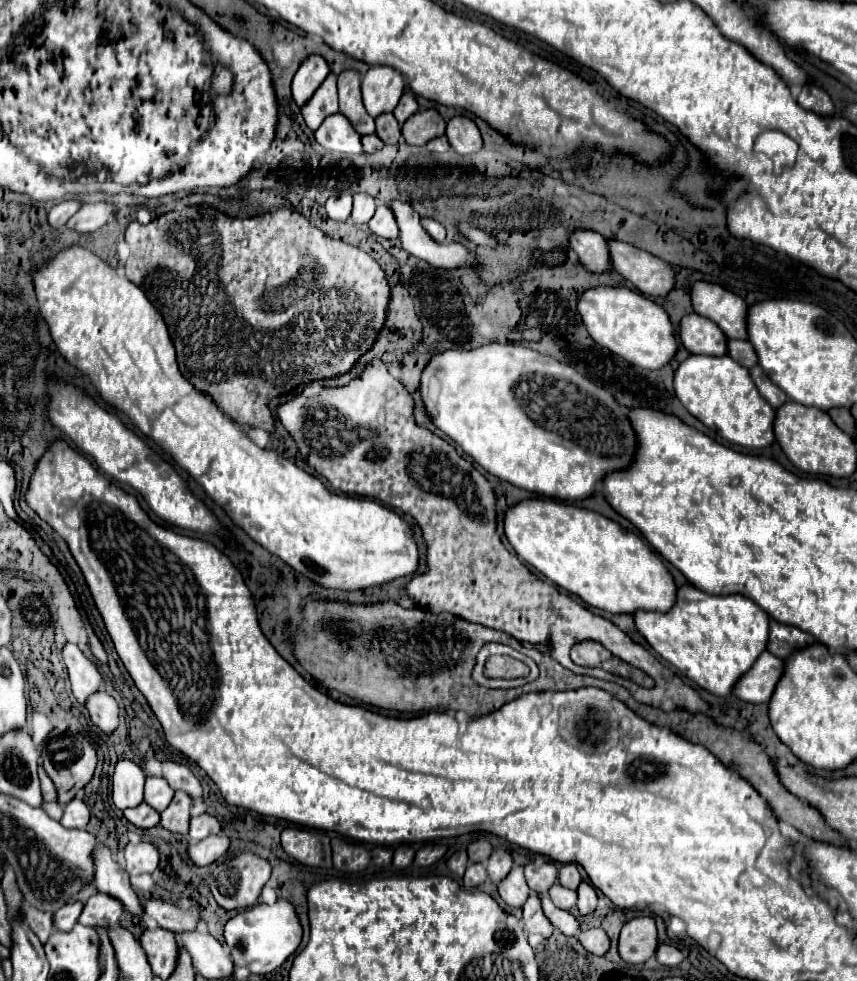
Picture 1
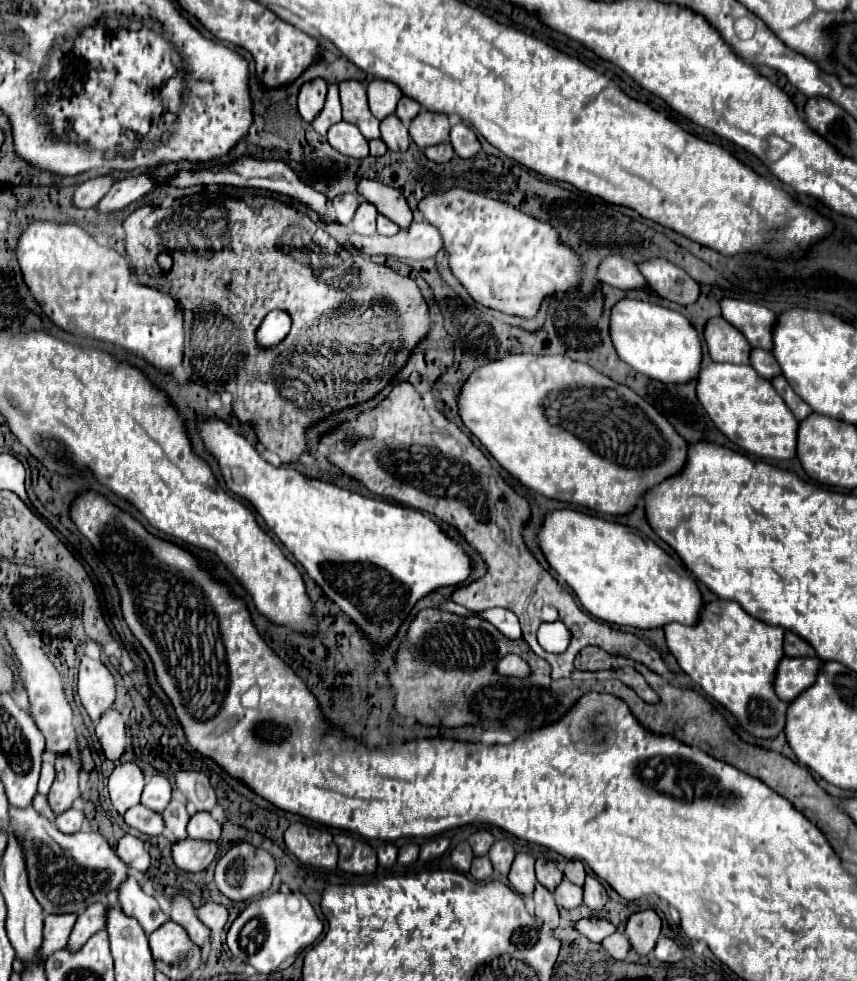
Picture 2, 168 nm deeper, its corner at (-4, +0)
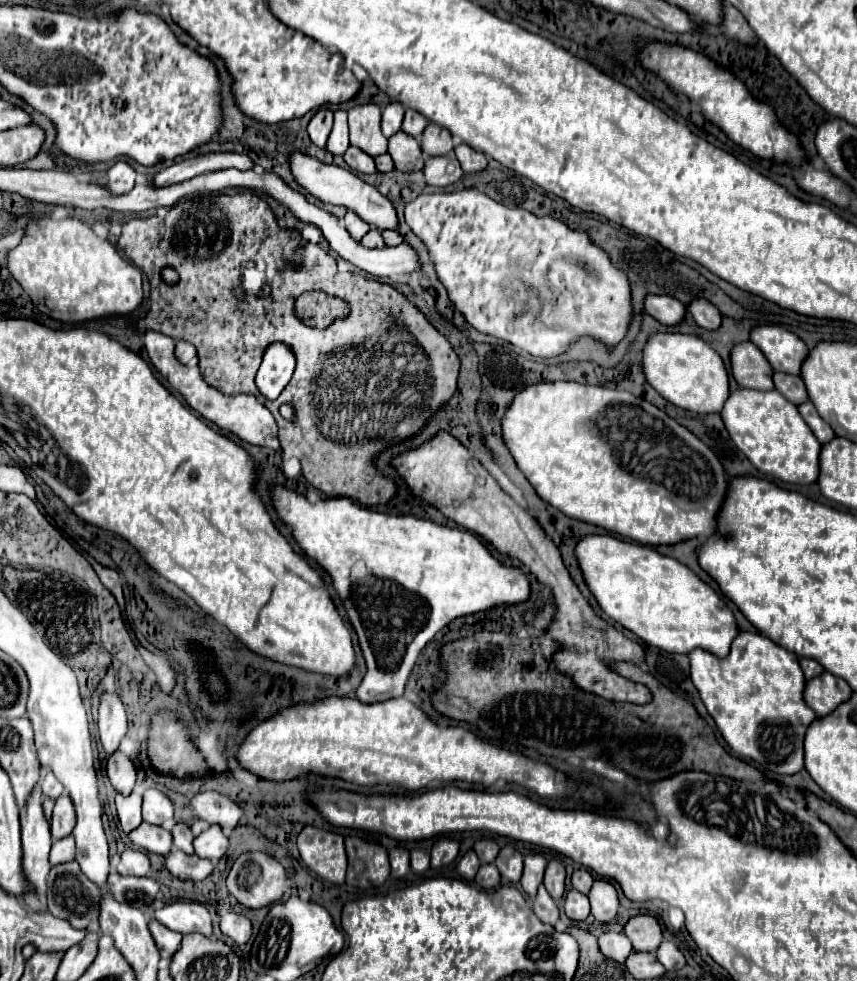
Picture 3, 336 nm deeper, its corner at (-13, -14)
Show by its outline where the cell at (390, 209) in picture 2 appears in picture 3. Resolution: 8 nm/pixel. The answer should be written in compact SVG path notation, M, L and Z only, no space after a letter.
M293 153L291 155L291 171L295 175L295 181L303 189L307 189L311 195L319 197L321 201L331 203L331 205L343 205L343 207L355 211L363 221L367 221L371 227L377 227L379 231L397 229L399 219L397 219L397 211L395 211L393 203L385 195L381 195L373 185L359 179L355 173L351 173L347 169L341 169L337 165L321 163L321 161L317 161L313 157L307 157L303 153Z

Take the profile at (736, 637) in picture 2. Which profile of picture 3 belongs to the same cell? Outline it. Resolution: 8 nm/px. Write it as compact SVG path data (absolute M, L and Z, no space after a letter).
M739 631L727 657L717 657L703 649L693 649L687 657L691 663L693 685L697 687L709 715L715 719L723 739L739 757L753 759L767 771L781 775L793 775L803 769L803 737L809 723L817 719L817 713L803 701L805 677L795 653L779 647L761 633Z

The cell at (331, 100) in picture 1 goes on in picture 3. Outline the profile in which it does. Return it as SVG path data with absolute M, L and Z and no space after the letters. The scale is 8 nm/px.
M335 111L335 125L327 139L327 151L333 155L343 155L349 147L349 127L347 127L347 111Z

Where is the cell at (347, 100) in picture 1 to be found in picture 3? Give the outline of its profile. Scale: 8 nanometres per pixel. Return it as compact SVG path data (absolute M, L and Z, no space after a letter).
M375 103L355 105L349 109L351 145L363 149L367 155L377 157L387 153L387 139L381 133L381 109Z

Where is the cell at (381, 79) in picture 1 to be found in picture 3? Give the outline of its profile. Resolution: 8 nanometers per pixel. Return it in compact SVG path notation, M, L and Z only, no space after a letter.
M397 101L389 103L385 109L383 109L383 119L381 119L381 131L385 137L391 137L393 133L397 133L401 129L401 121L403 121L403 115L405 115L405 107Z

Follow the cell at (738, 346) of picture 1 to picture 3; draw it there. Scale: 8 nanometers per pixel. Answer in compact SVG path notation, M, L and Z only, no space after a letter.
M773 373L773 383L775 383L775 389L785 395L791 403L803 403L807 401L807 391L805 391L805 385L801 381L799 375L789 375L789 373Z

